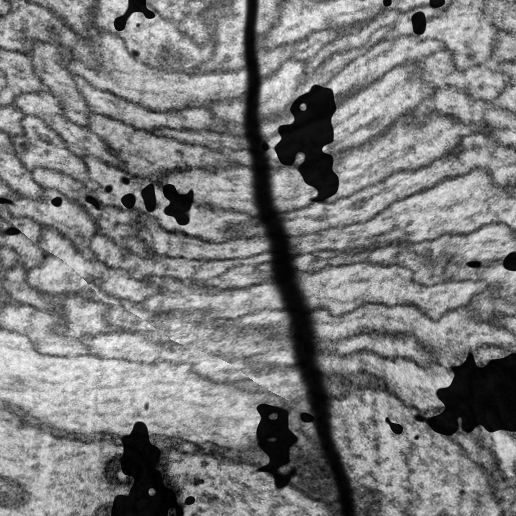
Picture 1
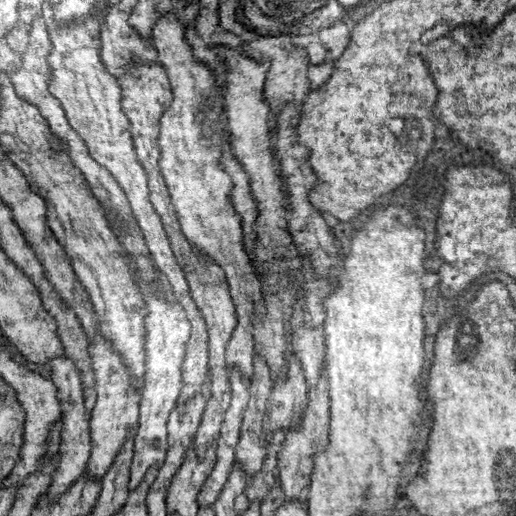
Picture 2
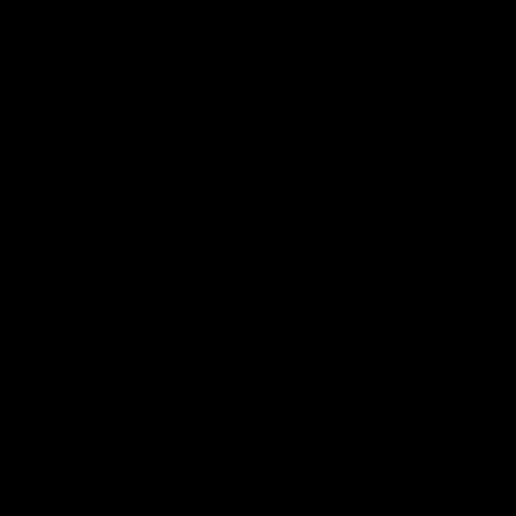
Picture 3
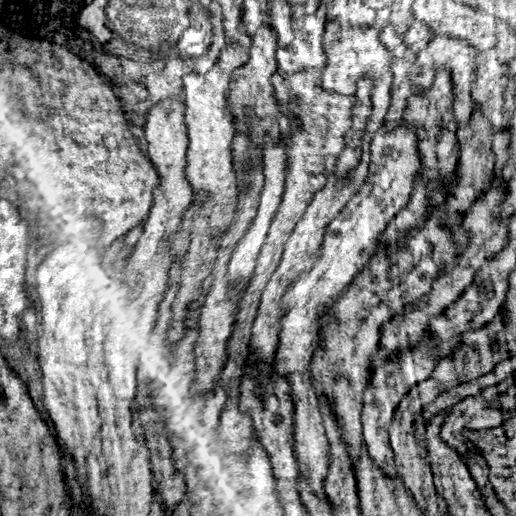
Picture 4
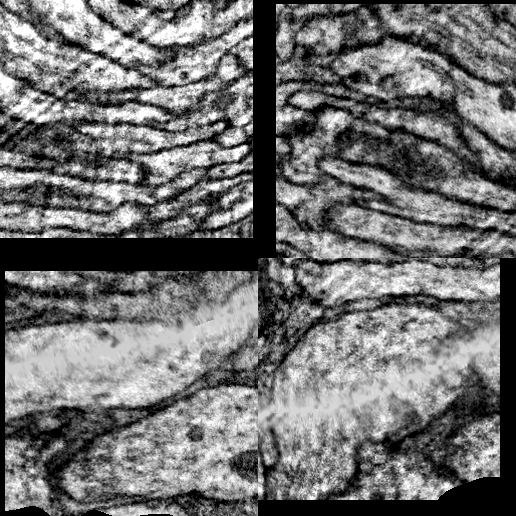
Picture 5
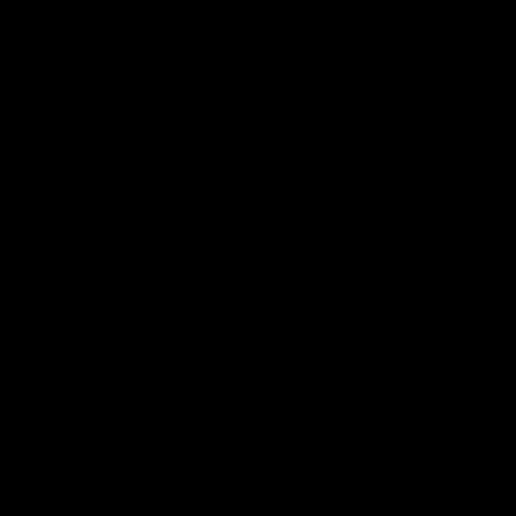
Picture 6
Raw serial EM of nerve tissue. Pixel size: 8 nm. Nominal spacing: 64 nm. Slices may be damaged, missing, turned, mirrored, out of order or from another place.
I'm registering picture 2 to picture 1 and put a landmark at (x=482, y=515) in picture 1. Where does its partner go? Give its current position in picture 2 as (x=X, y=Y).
(x=396, y=20)

